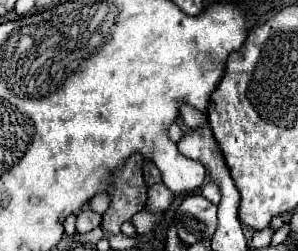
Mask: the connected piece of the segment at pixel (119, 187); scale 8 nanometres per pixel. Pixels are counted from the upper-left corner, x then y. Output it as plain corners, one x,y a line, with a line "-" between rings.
134,154
128,162
116,170
114,186
108,188
112,204
102,218
102,228
112,234
120,234
120,226
128,222
136,212
146,208
148,186
142,178
142,156

